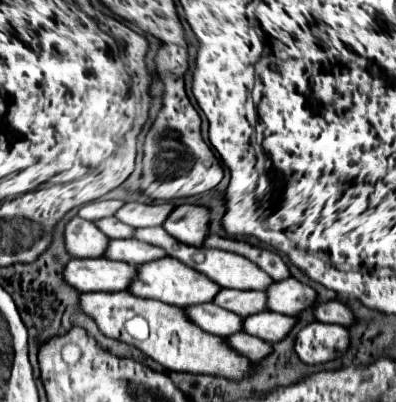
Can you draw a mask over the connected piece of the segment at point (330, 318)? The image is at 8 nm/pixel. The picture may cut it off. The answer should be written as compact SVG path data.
M327 300L321 304L313 306L313 316L319 322L327 322L327 324L343 324L349 326L353 322L353 314L351 310L339 302L339 300Z

